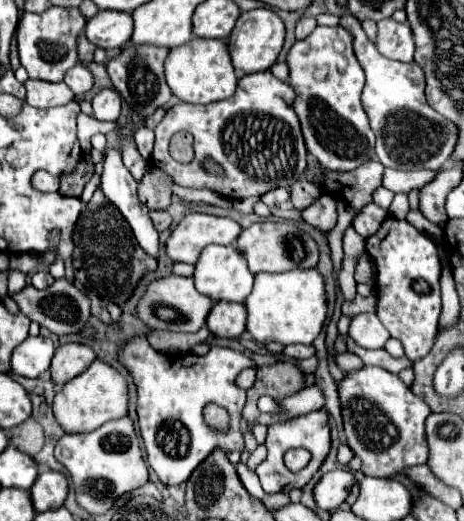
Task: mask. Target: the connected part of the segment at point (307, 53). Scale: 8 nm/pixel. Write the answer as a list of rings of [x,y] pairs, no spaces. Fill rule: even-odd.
[[[341,25],[315,27],[307,39],[291,47],[287,65],[291,69],[289,83],[297,93],[293,107],[301,121],[307,151],[329,171],[353,171],[373,159],[375,135],[361,105],[365,75],[353,55],[351,35]]]

